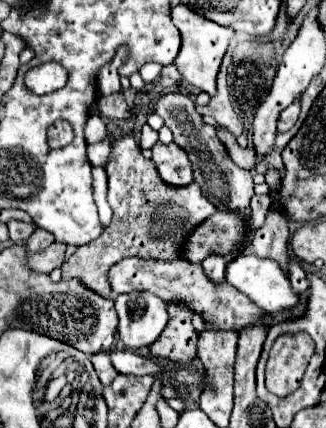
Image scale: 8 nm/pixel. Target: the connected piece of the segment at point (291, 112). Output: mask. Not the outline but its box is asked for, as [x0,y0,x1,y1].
[278,100,300,132]

